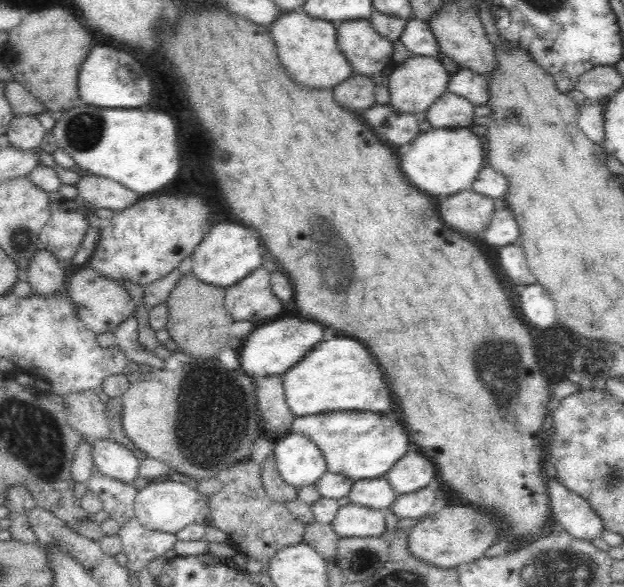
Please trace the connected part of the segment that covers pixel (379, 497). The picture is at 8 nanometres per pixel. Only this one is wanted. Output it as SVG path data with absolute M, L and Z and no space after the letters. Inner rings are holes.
M385 475L373 479L355 480L348 493L351 503L384 511L397 496L398 493L389 484Z

